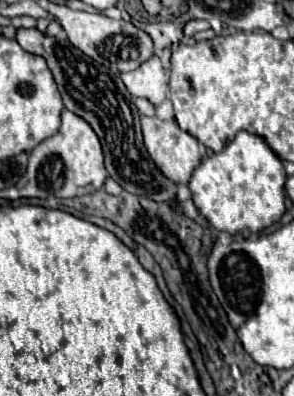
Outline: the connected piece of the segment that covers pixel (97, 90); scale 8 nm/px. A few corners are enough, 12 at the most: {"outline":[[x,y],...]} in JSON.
{"outline":[[17,30],[63,104],[99,136],[107,174],[167,202],[179,186],[151,160],[119,74],[69,40]]}

